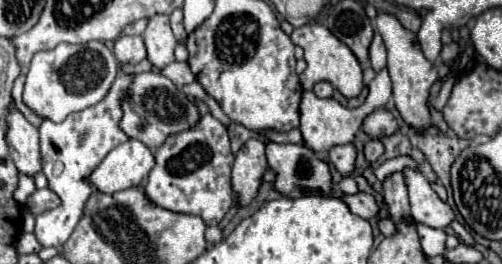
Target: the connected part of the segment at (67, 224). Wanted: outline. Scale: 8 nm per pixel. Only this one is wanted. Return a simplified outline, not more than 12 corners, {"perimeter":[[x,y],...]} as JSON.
{"perimeter":[[133,75],[99,105],[43,121],[41,171],[61,197],[35,217],[43,247],[61,247],[83,215],[83,179],[127,141],[121,101]]}

